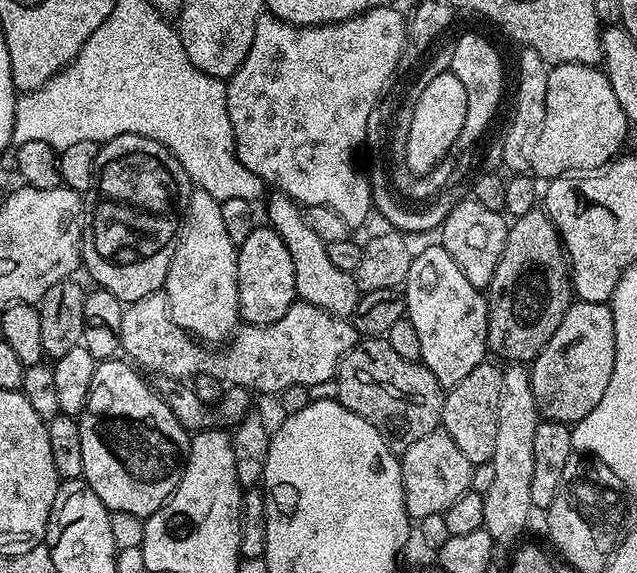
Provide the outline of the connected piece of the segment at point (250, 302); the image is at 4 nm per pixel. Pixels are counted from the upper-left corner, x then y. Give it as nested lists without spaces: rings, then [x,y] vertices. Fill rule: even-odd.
[[[271,226],[253,227],[246,242],[242,242],[236,249],[238,258],[238,302],[240,303],[240,320],[244,324],[269,324],[278,322],[292,304],[297,303],[296,283],[294,282],[294,262],[290,262],[290,250],[286,250],[286,242]]]

